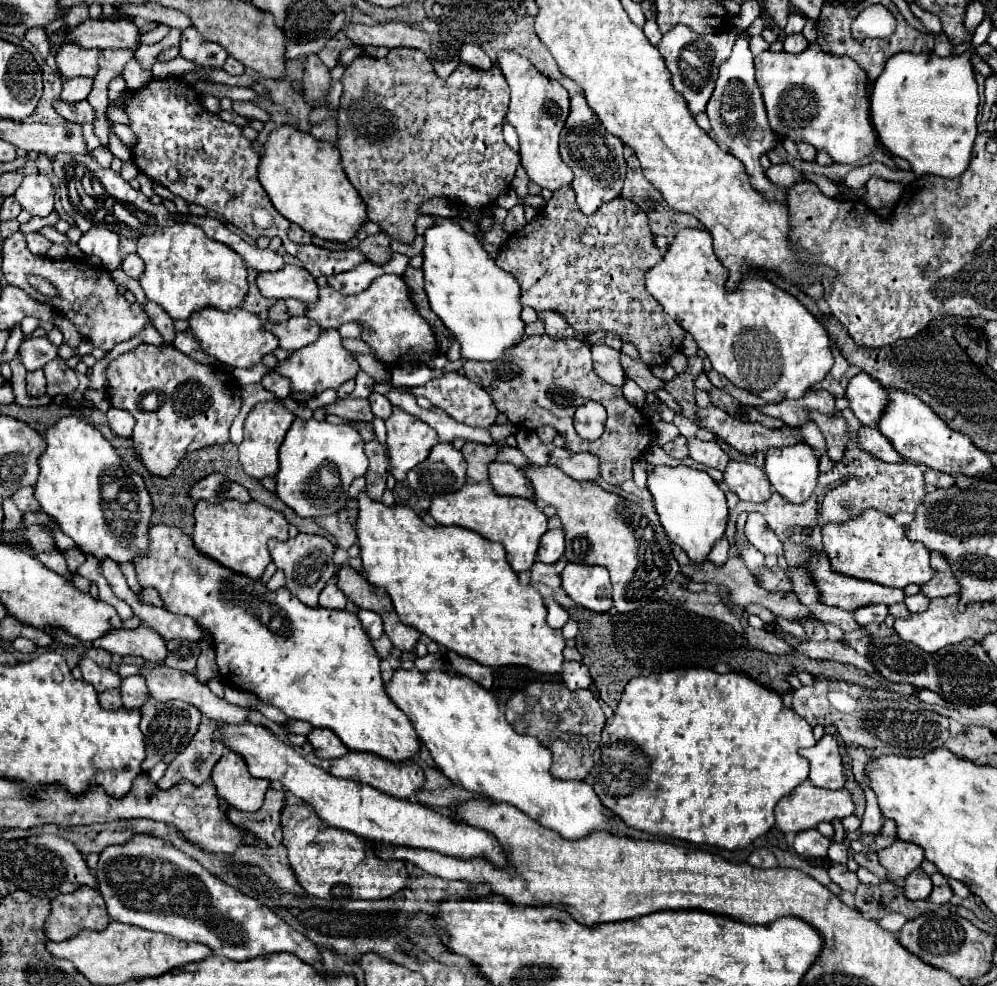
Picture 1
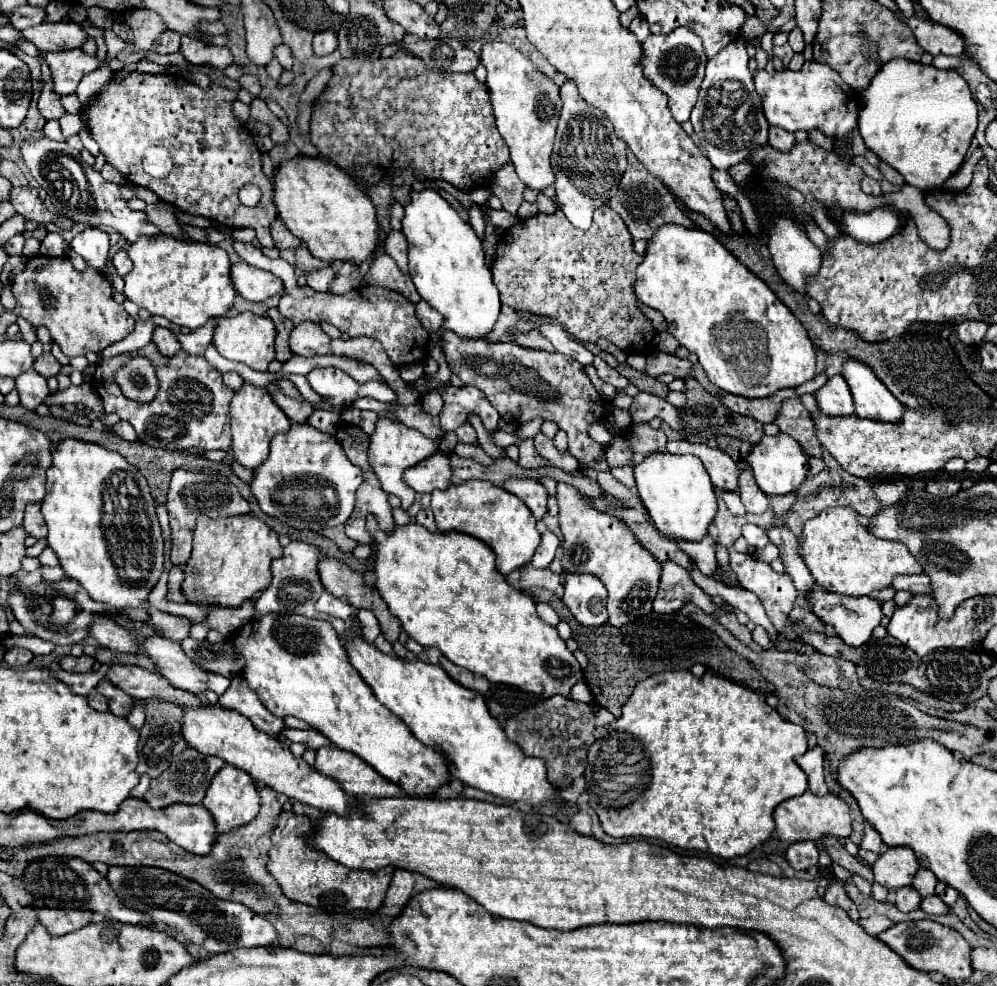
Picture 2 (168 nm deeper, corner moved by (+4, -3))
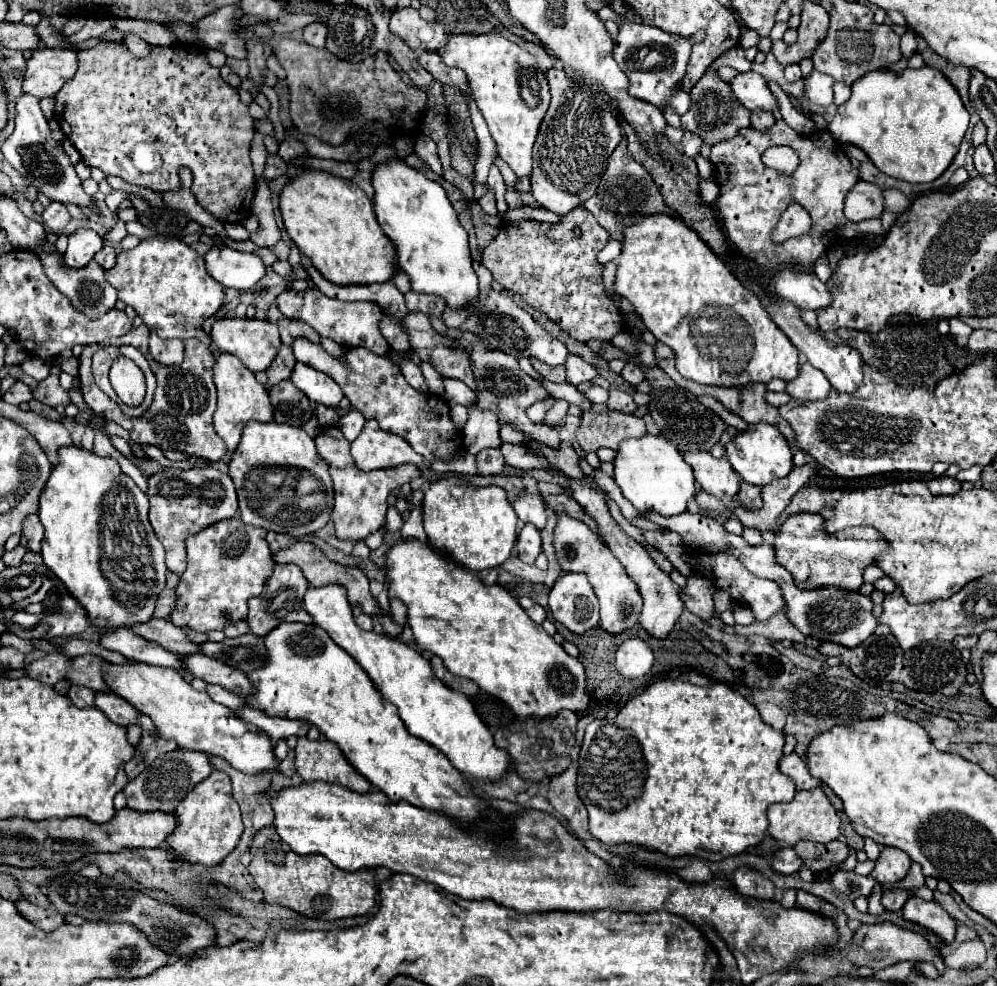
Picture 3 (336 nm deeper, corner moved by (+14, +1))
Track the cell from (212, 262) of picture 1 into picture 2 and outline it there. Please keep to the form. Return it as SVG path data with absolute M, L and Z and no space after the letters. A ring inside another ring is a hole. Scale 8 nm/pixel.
M158 234L152 238L138 238L130 250L128 250L130 260L134 262L134 268L130 274L124 276L124 294L128 300L136 302L140 308L146 308L154 316L164 316L176 326L186 326L190 330L196 330L204 326L210 318L218 316L228 316L236 298L236 288L232 286L230 274L230 258L228 254L208 242L186 242L174 236Z

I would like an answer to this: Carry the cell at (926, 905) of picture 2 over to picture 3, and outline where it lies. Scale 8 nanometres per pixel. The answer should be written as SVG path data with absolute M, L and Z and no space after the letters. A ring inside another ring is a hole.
M912 896L902 908L902 916L908 922L914 922L930 932L934 932L942 942L952 944L956 934L956 920L934 900L926 902L922 898Z

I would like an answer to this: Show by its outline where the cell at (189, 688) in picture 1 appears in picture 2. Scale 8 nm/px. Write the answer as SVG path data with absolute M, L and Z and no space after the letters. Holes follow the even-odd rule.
M112 664L106 678L110 682L114 682L120 690L124 690L126 694L130 694L132 698L160 698L178 706L202 706L202 698L196 696L194 692L186 692L180 688L170 686L170 682L152 672L152 670L144 670L138 666L122 666L122 664Z

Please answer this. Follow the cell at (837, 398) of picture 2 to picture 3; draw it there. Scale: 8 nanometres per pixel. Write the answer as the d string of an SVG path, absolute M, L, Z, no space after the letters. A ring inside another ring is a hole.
M808 362L800 366L798 378L786 382L786 394L796 400L822 400L828 396L830 388L828 378Z

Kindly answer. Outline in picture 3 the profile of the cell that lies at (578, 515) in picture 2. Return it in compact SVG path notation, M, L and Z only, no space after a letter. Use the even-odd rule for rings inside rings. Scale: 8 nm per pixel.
M558 514L558 524L554 530L554 548L558 562L564 572L584 572L594 588L594 594L600 602L600 628L610 634L620 634L634 624L642 610L642 596L636 584L630 580L618 558L600 542L600 538L580 520L574 520L566 514Z

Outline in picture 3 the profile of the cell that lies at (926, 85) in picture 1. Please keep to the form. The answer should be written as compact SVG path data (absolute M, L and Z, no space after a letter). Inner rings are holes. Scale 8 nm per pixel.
M924 66L918 70L906 68L900 74L876 70L866 74L866 78L860 78L852 86L850 100L838 106L838 112L834 120L828 124L828 130L840 144L850 142L862 148L868 154L868 158L874 162L874 166L886 176L892 176L910 184L926 184L926 182L934 182L950 166L966 134L968 120L970 120L970 114L964 108L954 86L944 78L942 72L938 72L936 68Z

